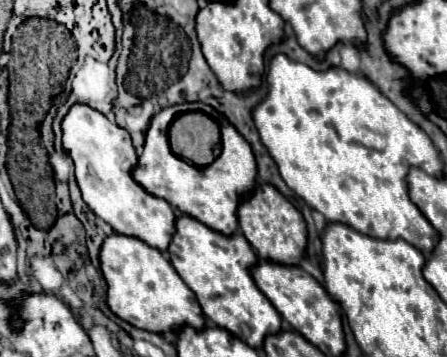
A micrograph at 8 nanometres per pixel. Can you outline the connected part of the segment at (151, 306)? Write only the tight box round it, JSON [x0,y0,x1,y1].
[100,233,206,333]

